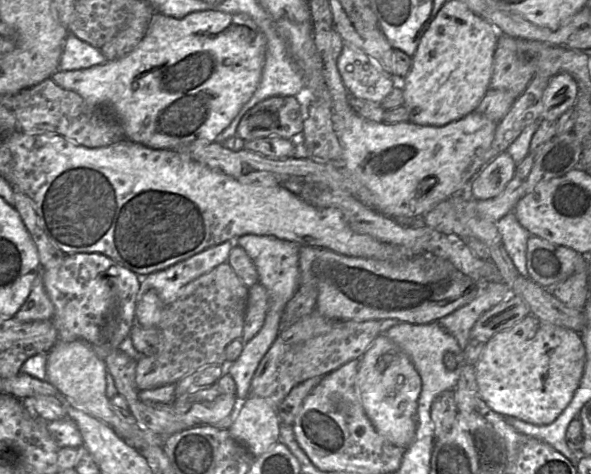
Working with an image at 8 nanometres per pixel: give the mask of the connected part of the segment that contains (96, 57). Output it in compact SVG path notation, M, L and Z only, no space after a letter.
M69 32L58 68L60 71L80 70L101 65L105 61L106 58L99 49Z

